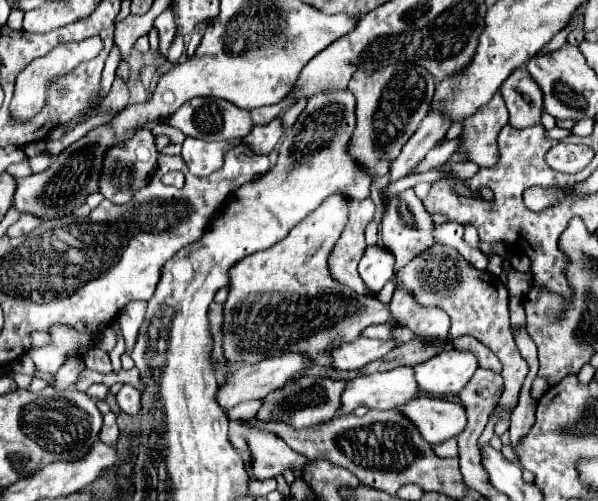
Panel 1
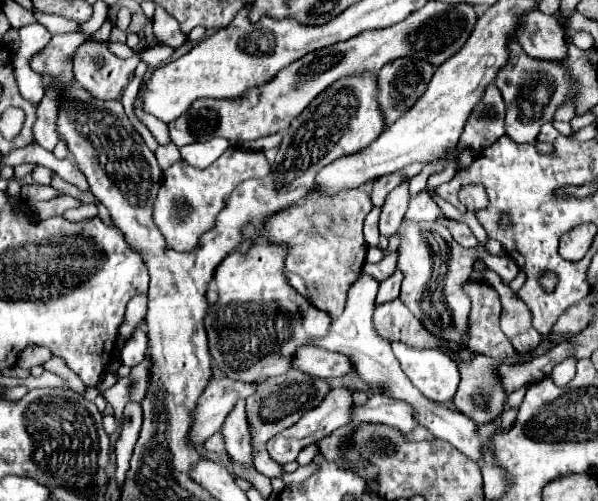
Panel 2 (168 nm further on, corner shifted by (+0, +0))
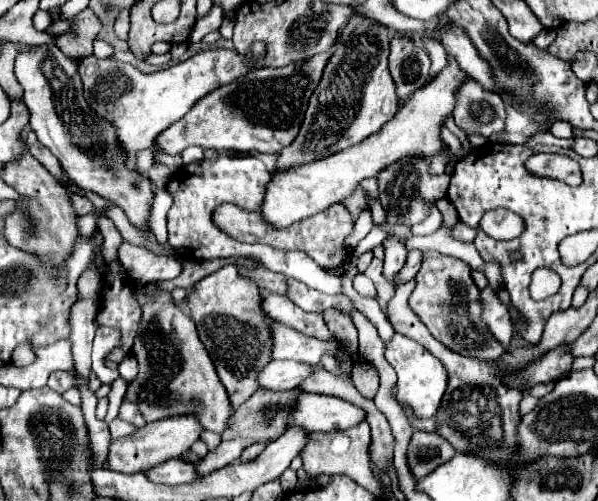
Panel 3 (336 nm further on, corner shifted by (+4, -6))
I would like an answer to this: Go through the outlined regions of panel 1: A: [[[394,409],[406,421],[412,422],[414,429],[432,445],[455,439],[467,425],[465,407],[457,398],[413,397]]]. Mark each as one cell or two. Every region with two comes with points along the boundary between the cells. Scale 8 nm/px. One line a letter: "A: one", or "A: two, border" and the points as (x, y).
A: one

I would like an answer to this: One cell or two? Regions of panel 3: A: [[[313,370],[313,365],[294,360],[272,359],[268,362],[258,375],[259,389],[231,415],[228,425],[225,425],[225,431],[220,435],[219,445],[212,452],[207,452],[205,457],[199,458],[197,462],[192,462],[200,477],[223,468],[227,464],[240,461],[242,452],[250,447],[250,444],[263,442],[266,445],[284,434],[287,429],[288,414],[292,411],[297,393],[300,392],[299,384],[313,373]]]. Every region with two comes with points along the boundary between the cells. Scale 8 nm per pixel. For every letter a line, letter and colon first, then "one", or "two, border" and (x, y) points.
A: two, border (297, 387), (278, 391), (264, 388), (259, 389)

